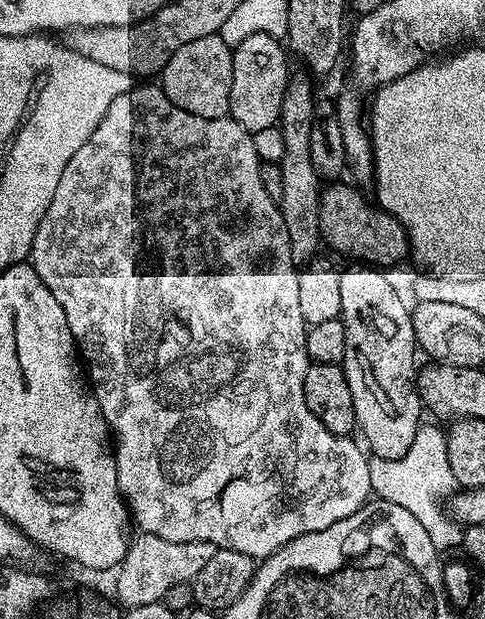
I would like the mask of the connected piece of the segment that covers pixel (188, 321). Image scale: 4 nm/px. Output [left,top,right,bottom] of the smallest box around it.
[30,83,373,559]

